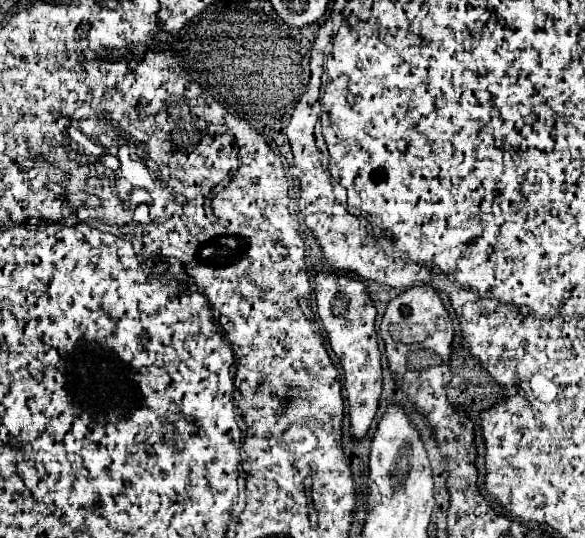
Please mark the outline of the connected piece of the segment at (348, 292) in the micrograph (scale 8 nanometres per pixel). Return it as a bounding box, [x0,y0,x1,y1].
[315,272,381,440]

